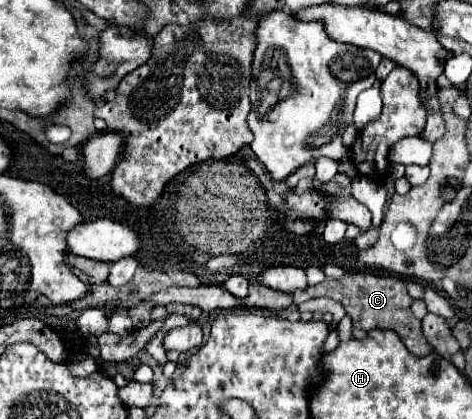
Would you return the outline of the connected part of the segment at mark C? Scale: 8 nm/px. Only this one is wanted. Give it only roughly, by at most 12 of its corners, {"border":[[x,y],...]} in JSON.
{"border":[[347,273],[293,293],[331,297],[353,337],[393,329],[413,355],[433,351],[409,309],[405,279]]}

